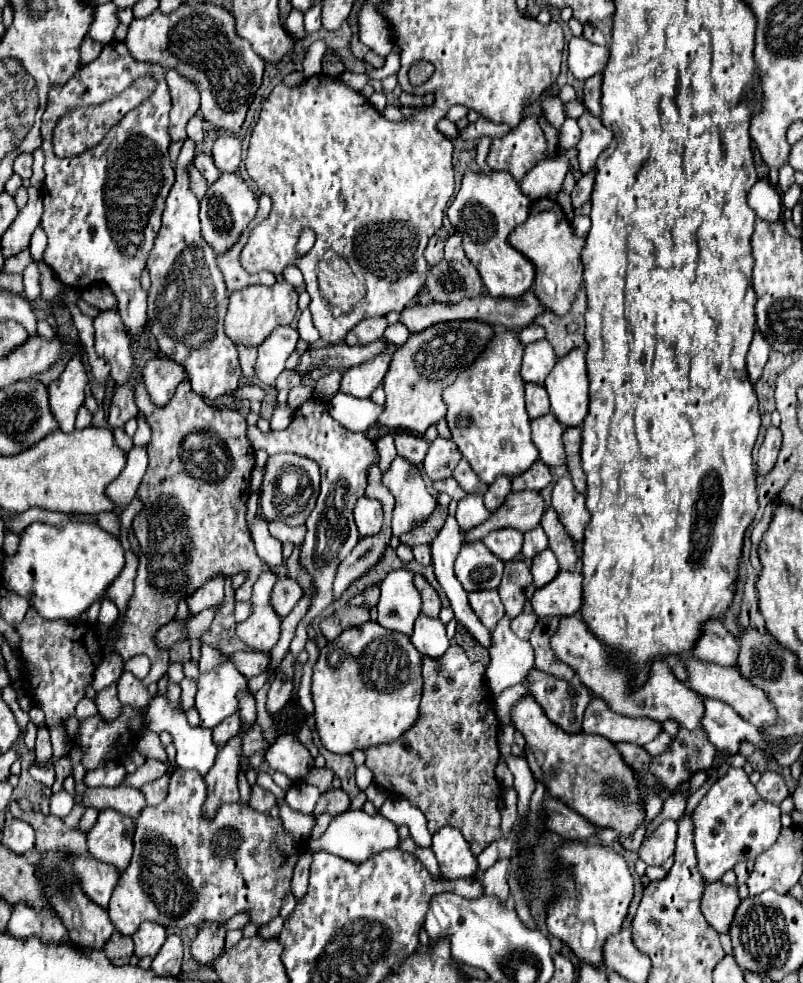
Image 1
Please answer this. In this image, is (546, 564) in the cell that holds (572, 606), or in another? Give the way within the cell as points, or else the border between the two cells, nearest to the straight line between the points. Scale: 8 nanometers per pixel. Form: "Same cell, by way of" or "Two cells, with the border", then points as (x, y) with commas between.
Two cells, with the border (537, 589), (541, 588), (542, 586), (546, 586), (548, 582), (554, 580), (556, 574), (558, 574), (560, 570)

